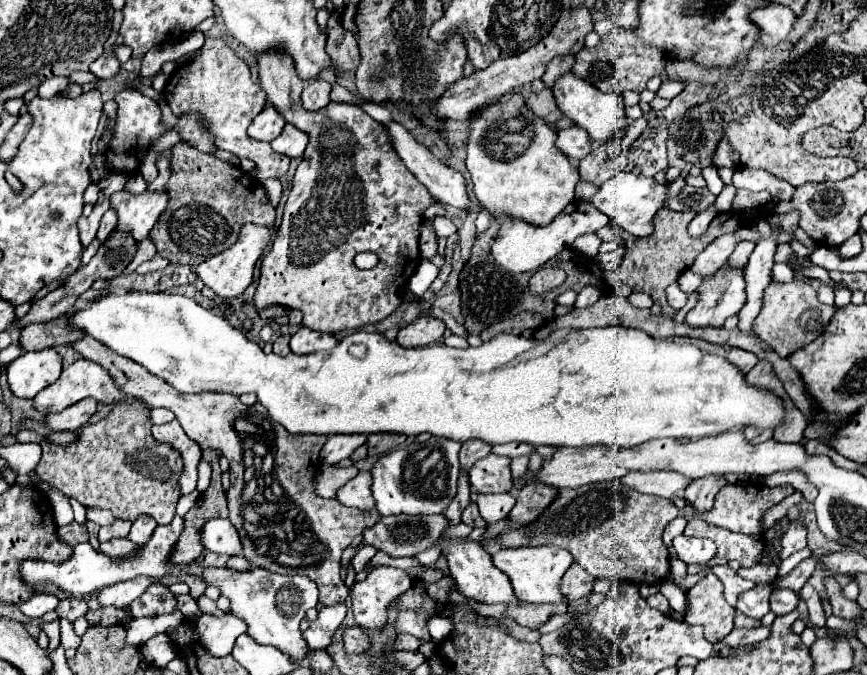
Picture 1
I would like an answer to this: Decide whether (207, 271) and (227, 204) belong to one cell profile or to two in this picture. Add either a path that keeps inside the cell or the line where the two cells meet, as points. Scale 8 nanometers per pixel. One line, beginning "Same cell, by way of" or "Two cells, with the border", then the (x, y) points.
Two cells, with the border (194, 268), (202, 264), (202, 262), (209, 260), (212, 256), (231, 248), (237, 242), (244, 224), (254, 223), (268, 227)

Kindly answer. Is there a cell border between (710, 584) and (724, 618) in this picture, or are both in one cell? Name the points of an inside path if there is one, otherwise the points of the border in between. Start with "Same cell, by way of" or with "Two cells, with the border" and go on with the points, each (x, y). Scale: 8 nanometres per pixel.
Same cell, by way of (713, 601)

